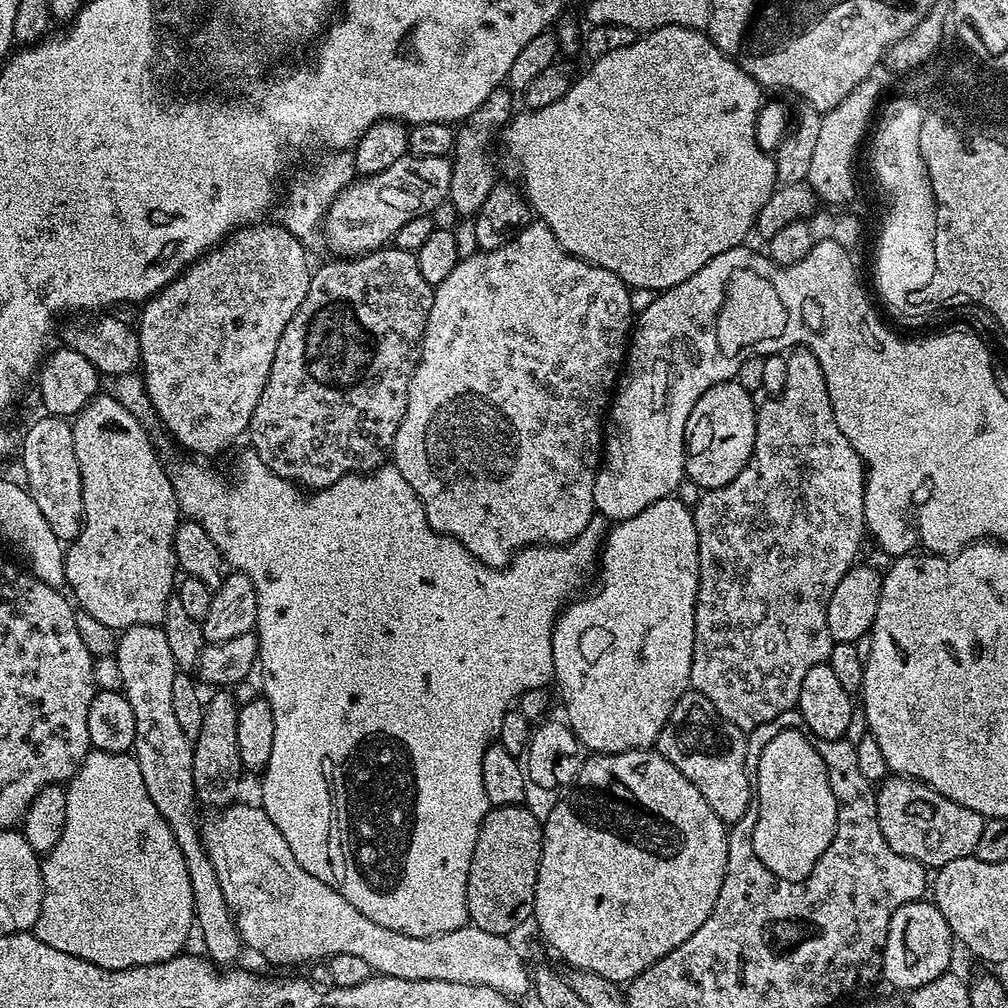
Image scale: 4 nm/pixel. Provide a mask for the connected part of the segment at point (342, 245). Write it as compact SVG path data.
M409 154L394 162L394 166L386 166L386 170L353 180L336 195L325 216L324 240L326 244L328 242L329 250L340 258L355 258L385 247L395 238L398 230L402 230L402 226L410 222L410 218L429 215L434 210L434 206L438 206L446 199L451 173L451 163L445 157L422 158Z

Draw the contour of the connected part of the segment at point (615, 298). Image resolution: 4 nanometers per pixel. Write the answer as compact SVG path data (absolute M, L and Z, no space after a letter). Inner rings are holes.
M543 222L525 224L515 236L498 246L498 250L478 250L473 256L461 258L454 270L450 270L448 277L441 284L435 285L424 336L414 360L406 414L398 426L398 434L390 453L402 478L414 486L414 494L424 507L426 522L430 522L435 532L454 538L466 546L474 558L491 568L504 568L511 564L523 548L568 544L578 539L582 530L594 519L594 482L602 464L602 425L606 420L610 393L621 375L626 359L633 324L634 313L630 306L628 285L622 283L610 270L571 256Z

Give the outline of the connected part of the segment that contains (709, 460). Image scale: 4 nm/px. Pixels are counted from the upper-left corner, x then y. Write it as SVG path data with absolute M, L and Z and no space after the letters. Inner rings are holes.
M727 380L710 386L710 390L706 390L706 394L694 402L684 435L684 475L701 490L724 488L734 482L734 478L738 478L746 466L756 437L758 404L752 400L755 400L753 393L735 380Z

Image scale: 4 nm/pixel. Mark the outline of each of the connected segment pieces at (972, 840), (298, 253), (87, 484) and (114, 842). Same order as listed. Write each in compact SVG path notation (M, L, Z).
M889 775L875 793L878 826L882 826L882 838L890 842L890 850L914 858L929 870L946 866L946 862L954 862L954 858L975 853L986 820L974 810L908 776Z
M257 222L247 228L241 228L239 232L232 233L224 243L218 247L212 249L211 252L205 252L200 259L195 260L185 272L182 272L176 280L172 280L168 283L161 292L156 293L147 300L147 302L139 309L140 312L140 324L138 323L138 331L140 334L140 368L142 369L142 375L144 377L144 385L146 390L150 394L150 402L154 406L159 423L164 423L164 428L185 448L188 452L197 452L200 456L212 456L215 452L220 452L227 446L231 440L236 440L239 436L243 437L248 431L248 423L250 418L254 414L254 406L258 406L258 398L262 398L262 390L266 386L266 378L270 374L270 366L274 362L274 350L278 350L278 342L282 338L282 330L286 330L286 326L290 322L290 318L298 310L298 306L302 306L302 298L306 298L306 290L310 290L310 278L313 274L313 269L308 268L308 256L310 256L309 249L305 248L304 241L299 240L290 229L283 223L277 222L277 224L268 224L269 222Z
M97 394L92 401L83 408L71 421L72 437L74 438L74 458L78 458L78 470L82 478L82 510L84 511L84 523L80 526L80 532L75 540L67 545L64 554L64 583L71 599L78 605L79 611L91 614L98 618L98 622L110 626L113 630L123 630L139 624L163 625L164 616L168 612L168 601L173 599L174 589L178 583L178 565L174 554L174 534L180 525L182 513L176 501L176 491L168 477L169 469L160 461L152 440L148 437L145 421L134 418L122 402L118 402L111 394Z
M90 750L82 762L82 766L72 775L66 784L66 826L62 830L62 838L58 846L54 846L43 857L41 882L44 885L44 897L41 898L41 914L34 927L34 934L46 946L54 946L54 950L62 950L62 954L74 954L74 958L82 958L86 962L94 962L103 968L133 968L143 964L157 964L181 955L188 935L193 935L196 911L194 910L194 890L190 890L190 874L186 870L186 862L182 858L182 850L170 830L170 826L158 814L150 794L146 790L146 782L142 778L140 763L135 755L126 752L98 752Z

